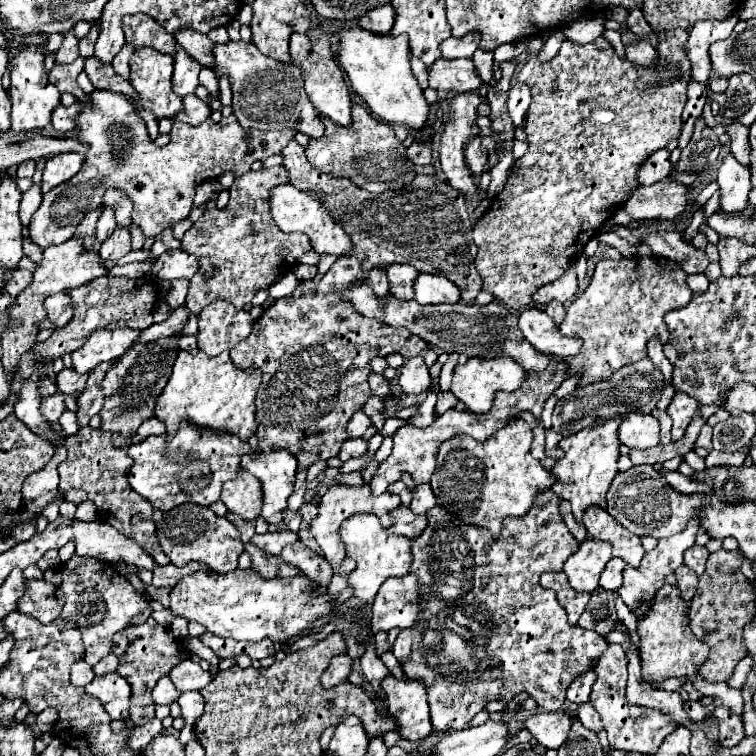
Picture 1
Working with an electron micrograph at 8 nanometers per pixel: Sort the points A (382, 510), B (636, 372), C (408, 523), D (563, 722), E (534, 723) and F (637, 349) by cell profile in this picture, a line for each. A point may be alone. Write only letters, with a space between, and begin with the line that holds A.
A
B
C
D E
F

